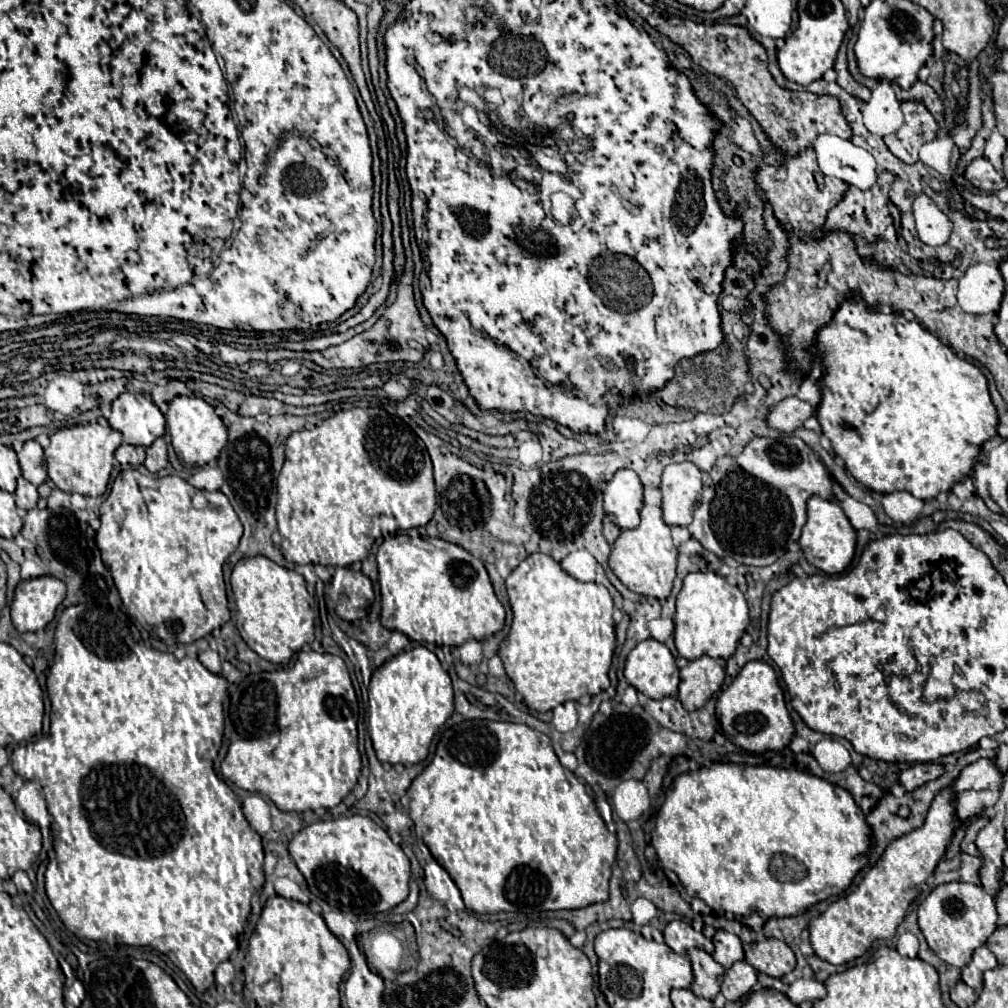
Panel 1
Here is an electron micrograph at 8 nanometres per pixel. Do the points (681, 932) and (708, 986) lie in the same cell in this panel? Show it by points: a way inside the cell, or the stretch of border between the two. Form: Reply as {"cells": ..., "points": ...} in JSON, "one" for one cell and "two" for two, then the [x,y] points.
{"cells":"two","points":[[687,956],[687,952],[690,949],[695,948],[703,949],[703,951],[706,951],[707,953],[710,953],[712,955]]}

